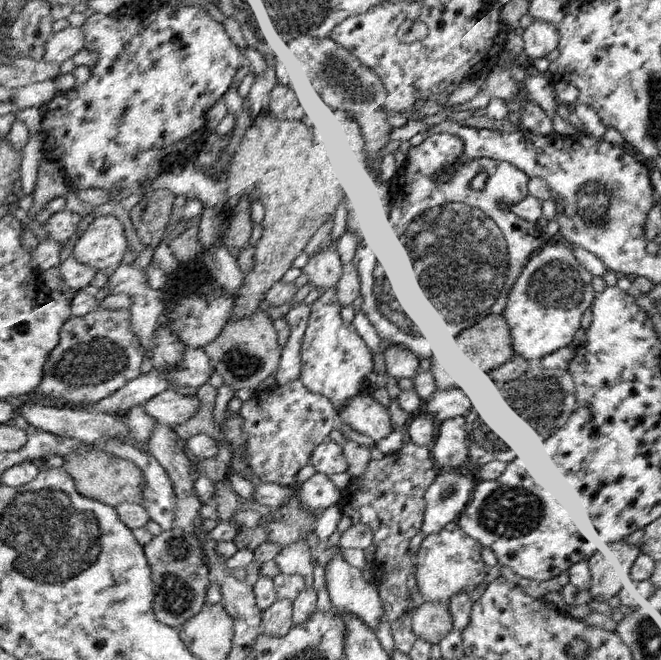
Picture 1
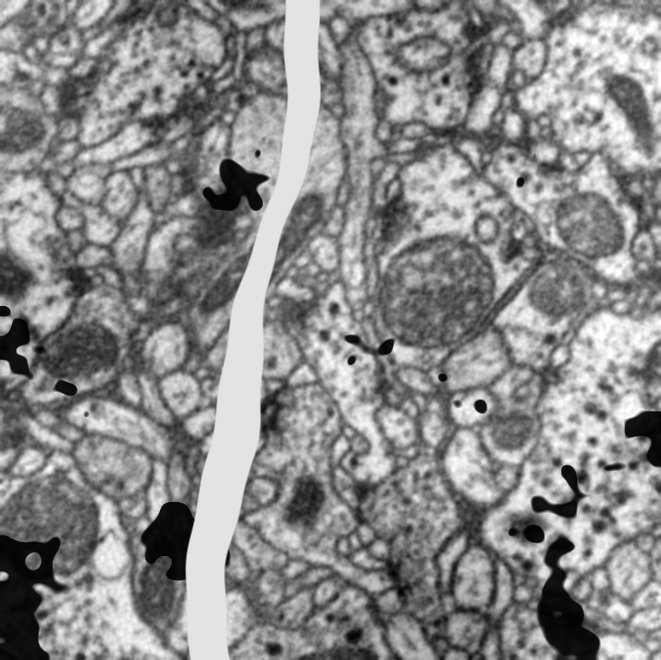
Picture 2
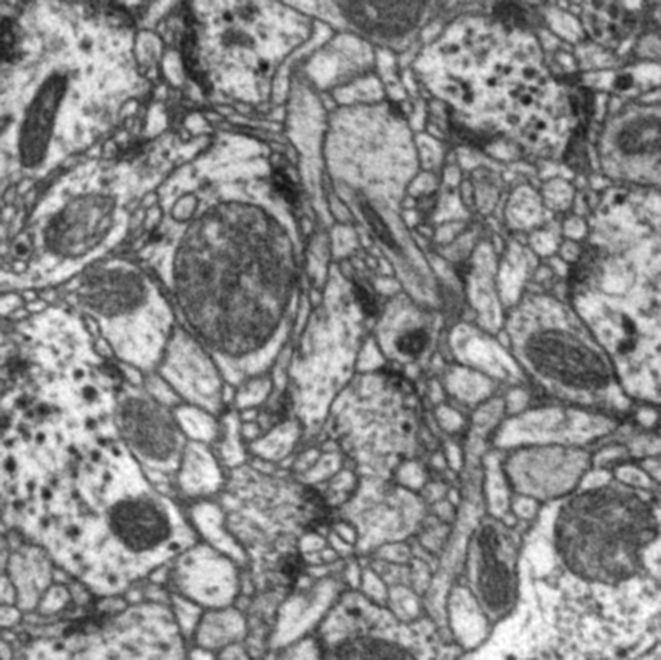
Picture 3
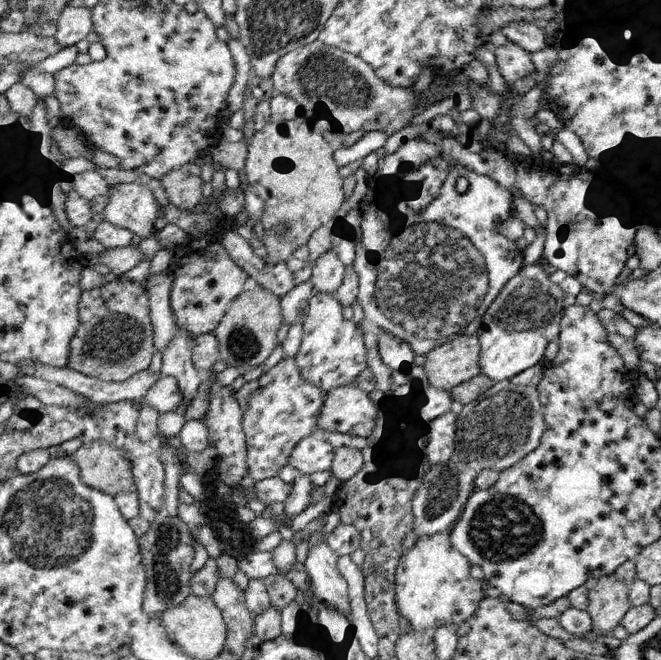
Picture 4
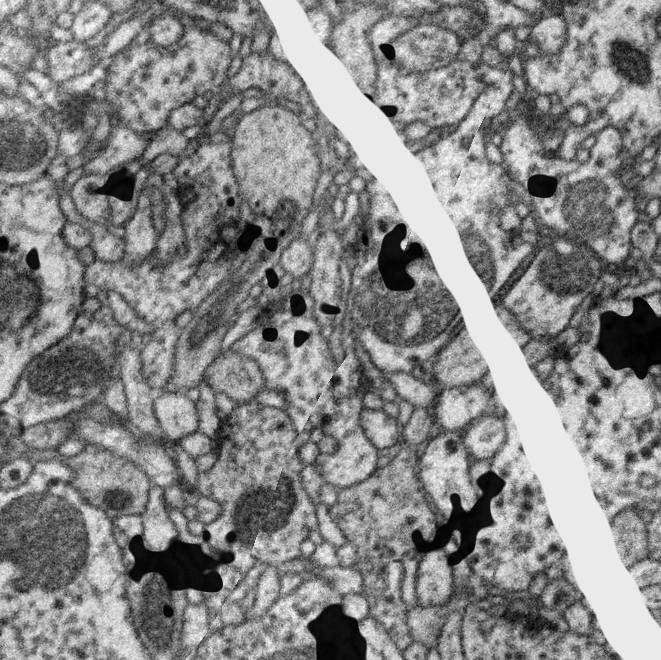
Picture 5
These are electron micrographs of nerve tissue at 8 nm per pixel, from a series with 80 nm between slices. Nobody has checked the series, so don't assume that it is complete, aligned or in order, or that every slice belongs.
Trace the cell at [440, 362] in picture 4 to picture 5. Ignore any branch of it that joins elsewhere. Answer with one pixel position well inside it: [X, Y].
[471, 354]

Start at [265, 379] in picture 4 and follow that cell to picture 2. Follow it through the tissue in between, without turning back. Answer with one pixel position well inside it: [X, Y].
[301, 426]

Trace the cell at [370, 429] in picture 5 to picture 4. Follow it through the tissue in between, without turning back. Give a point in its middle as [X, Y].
[346, 409]

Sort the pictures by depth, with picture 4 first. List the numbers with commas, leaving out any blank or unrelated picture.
4, 1, 3, 2, 5

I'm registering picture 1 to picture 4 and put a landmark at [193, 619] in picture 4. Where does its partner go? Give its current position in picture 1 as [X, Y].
[202, 628]

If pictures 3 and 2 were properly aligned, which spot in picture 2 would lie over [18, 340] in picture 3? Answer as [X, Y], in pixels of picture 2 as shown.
[644, 350]

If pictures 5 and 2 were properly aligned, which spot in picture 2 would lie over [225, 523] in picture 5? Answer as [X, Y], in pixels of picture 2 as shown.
[271, 506]

